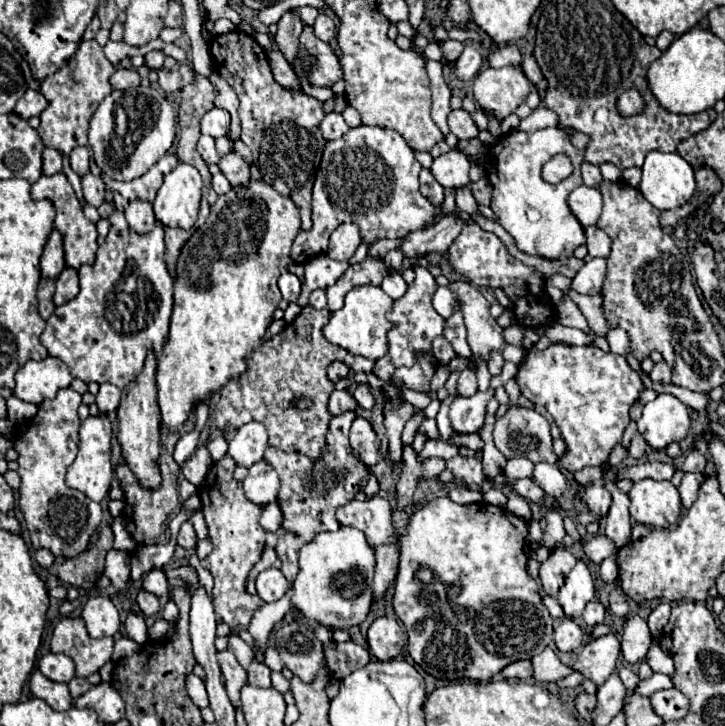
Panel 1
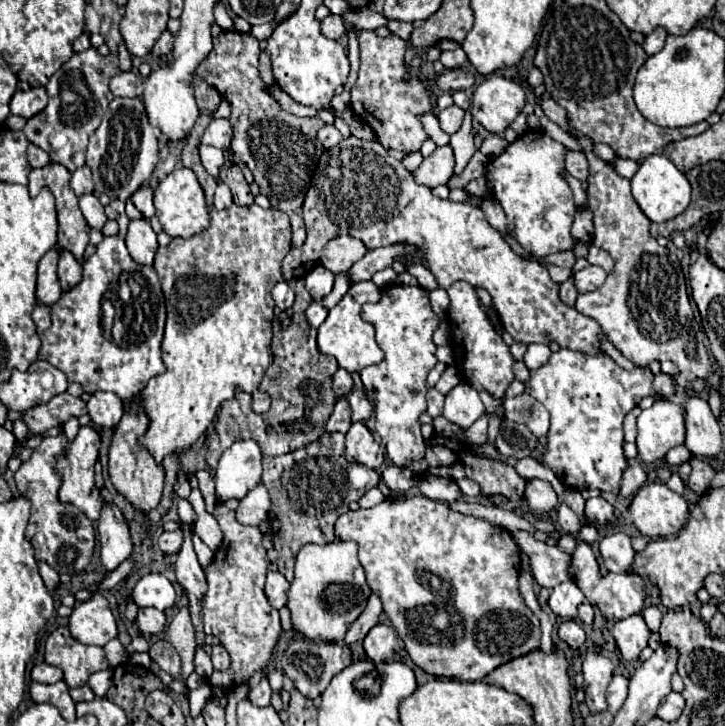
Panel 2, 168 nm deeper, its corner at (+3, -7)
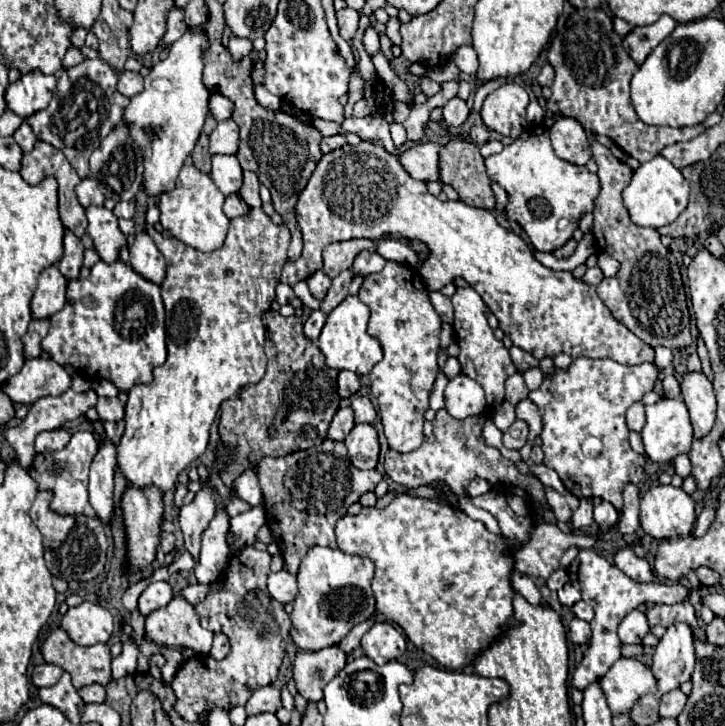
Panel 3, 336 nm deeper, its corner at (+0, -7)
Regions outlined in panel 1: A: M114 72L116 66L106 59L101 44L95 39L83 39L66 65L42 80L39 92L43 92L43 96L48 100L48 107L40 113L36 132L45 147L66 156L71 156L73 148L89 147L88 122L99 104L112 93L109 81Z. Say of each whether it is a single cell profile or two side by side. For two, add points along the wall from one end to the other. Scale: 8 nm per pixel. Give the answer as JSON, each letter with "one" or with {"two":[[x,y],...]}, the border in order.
{"A":"one"}

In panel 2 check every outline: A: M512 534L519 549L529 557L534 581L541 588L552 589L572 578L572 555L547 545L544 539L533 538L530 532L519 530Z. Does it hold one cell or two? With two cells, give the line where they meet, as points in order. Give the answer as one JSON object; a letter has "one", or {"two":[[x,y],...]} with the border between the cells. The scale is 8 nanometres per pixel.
{"A":"one"}

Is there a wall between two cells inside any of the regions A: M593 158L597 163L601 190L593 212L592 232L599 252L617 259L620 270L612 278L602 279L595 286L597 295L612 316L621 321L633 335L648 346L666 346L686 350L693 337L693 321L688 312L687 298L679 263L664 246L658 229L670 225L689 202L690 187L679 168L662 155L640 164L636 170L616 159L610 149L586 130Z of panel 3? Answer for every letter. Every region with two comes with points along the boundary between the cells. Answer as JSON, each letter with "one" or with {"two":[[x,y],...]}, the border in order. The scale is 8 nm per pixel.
{"A":{"two":[[633,170],[629,182],[622,191],[623,206],[629,218],[636,224],[657,229]]}}

